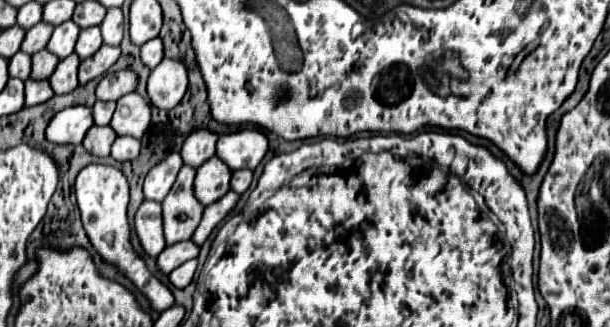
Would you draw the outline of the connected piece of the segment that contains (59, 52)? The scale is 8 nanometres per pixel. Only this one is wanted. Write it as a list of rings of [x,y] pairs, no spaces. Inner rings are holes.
[[[65,21],[63,25],[57,25],[45,49],[49,53],[55,53],[59,59],[65,59],[67,55],[73,53],[73,47],[75,47],[79,31],[81,29],[73,21]]]

